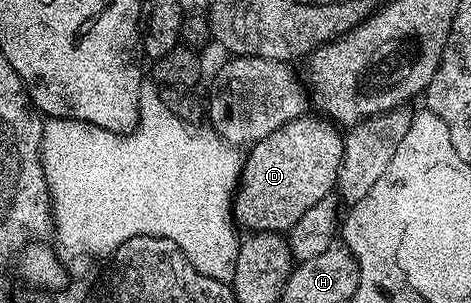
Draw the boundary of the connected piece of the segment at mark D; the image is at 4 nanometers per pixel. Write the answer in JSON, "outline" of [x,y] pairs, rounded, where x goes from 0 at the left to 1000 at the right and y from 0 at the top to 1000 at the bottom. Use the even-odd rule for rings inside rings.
{"outline":[[[648,373],[628,393],[618,393],[607,413],[582,426],[582,439],[556,452],[524,488],[514,581],[522,597],[522,630],[503,627],[497,647],[497,723],[512,752],[529,749],[524,759],[535,769],[548,762],[609,769],[633,729],[633,716],[650,703],[650,690],[675,677],[675,663],[694,657],[707,640],[718,604],[718,558],[726,545],[730,446],[713,406],[677,376],[665,376]]]}

